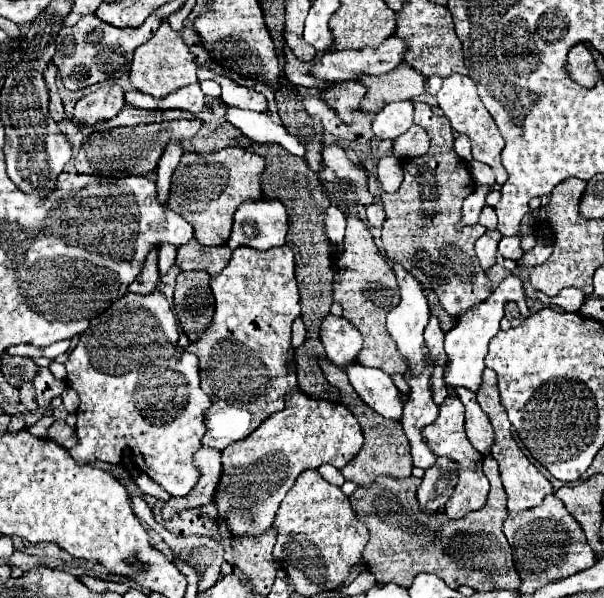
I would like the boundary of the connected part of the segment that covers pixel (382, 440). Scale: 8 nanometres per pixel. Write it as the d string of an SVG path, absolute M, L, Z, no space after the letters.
M319 360L319 366L321 366L327 382L337 386L339 396L341 396L341 404L345 404L357 416L357 420L361 424L361 430L363 430L363 436L365 436L363 450L345 468L341 468L341 474L345 476L345 480L355 482L357 486L365 488L365 486L371 486L383 474L391 476L391 478L411 476L413 464L411 464L411 454L409 454L409 440L407 440L407 436L403 432L401 422L399 420L387 420L387 418L379 416L373 408L365 406L365 402L361 402L361 398L357 398L357 392L353 390L353 386L349 386L347 374L341 372L333 362Z

